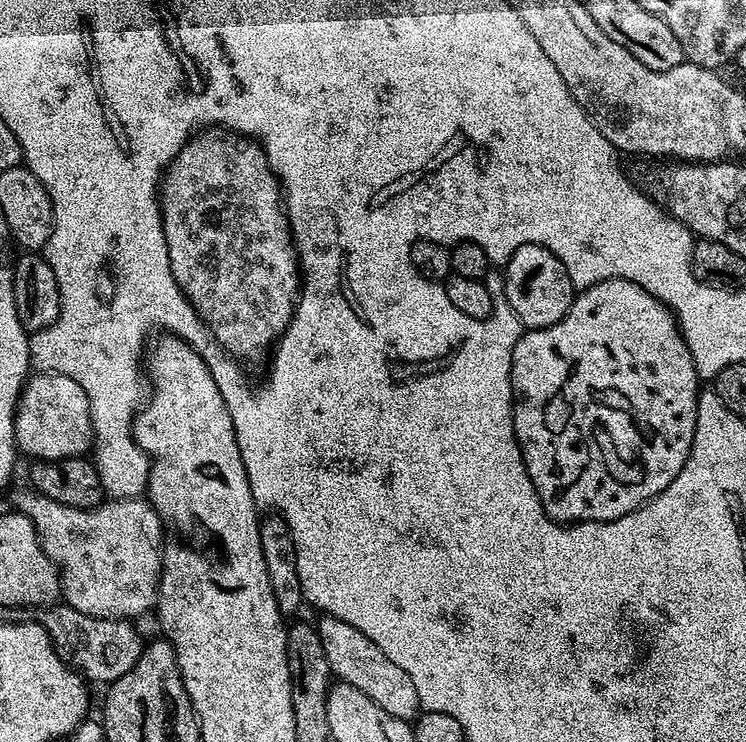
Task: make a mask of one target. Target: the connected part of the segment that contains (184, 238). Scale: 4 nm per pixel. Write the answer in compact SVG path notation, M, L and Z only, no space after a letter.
M212 126L209 129L209 132L197 131L165 168L158 189L160 217L166 234L166 250L170 254L170 270L174 274L177 286L184 291L184 297L192 303L196 315L207 326L214 339L220 343L220 347L224 349L225 353L237 361L245 362L244 360L258 359L264 351L267 353L283 336L288 328L288 323L292 321L292 313L296 310L302 273L298 267L296 245L292 243L292 230L288 227L288 214L282 195L282 185L268 164L268 156L263 147L255 139L241 139L231 130L225 130L219 126Z

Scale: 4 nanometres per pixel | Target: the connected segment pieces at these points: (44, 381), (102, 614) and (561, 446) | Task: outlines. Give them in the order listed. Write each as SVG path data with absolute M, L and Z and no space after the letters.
M41 372L29 375L24 388L20 392L20 401L16 404L16 414L12 417L14 430L16 431L16 446L21 453L32 456L33 461L38 460L69 460L75 456L83 457L84 452L93 447L94 437L92 434L92 411L90 402L69 376L59 376L53 372Z
M35 490L16 492L12 496L11 507L34 522L40 545L57 568L60 569L60 590L63 603L69 604L82 614L107 620L131 621L132 616L143 612L151 613L156 606L156 595L160 585L162 549L165 547L166 525L160 515L153 510L147 499L134 500L105 499L94 508L75 508L69 504L59 504L54 498L41 496Z
M603 280L583 289L573 299L570 310L554 326L530 328L521 331L514 350L510 353L510 391L512 393L512 421L516 431L516 441L520 443L520 453L524 455L524 465L534 482L534 490L544 507L544 513L551 520L561 524L573 522L599 522L617 520L641 508L653 500L674 478L678 470L686 466L690 446L694 442L698 398L702 395L702 378L696 373L694 358L686 346L680 325L667 304L652 296L642 286L629 280Z

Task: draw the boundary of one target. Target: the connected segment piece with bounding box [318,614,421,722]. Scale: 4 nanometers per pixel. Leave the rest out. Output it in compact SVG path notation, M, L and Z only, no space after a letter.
M324 614L319 617L318 631L322 638L322 650L326 650L328 667L334 673L335 679L342 684L354 686L354 690L362 690L366 698L378 702L386 714L390 714L399 720L409 722L415 721L418 713L421 711L418 702L418 689L414 687L414 682L398 662L390 662L362 630L342 622L338 618Z

